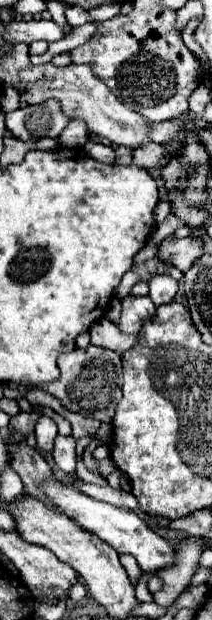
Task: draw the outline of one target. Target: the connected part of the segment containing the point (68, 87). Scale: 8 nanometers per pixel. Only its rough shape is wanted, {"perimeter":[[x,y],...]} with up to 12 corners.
{"perimeter":[[90,65],[20,71],[26,105],[56,99],[68,119],[112,145],[138,149],[146,119]]}

